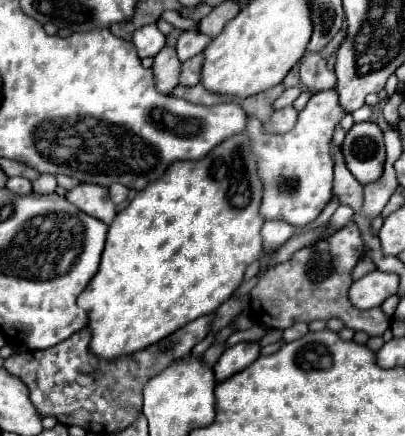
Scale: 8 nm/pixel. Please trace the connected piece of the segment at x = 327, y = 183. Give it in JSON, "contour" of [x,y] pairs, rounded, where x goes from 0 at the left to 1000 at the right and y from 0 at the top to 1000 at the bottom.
{"contour":[[[827,206],[773,216],[753,252],[738,257],[728,294],[709,307],[649,307],[644,280],[630,266],[610,266],[620,339],[635,358],[635,390],[654,422],[644,468],[649,500],[694,500],[743,523],[793,491],[802,468],[817,459],[822,367],[812,349],[812,326],[822,312],[822,294],[842,271],[847,252],[832,234]]]}

